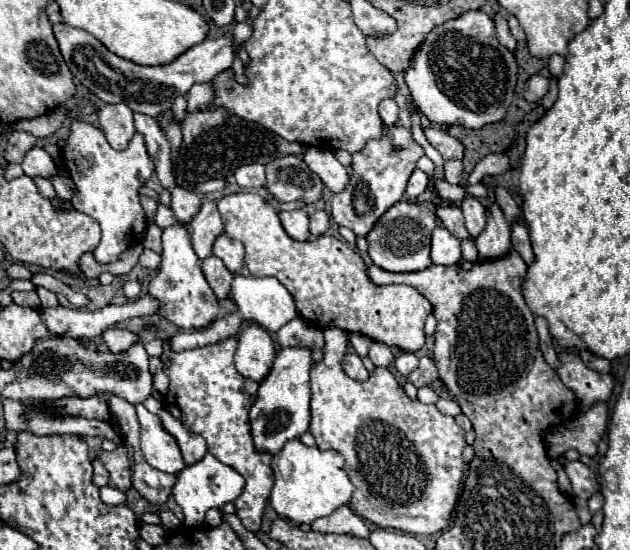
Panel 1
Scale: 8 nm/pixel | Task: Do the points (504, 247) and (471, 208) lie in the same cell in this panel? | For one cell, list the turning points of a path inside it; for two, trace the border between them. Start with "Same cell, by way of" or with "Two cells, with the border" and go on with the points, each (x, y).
Two cells, with the border (475, 239), (480, 234), (482, 234), (484, 228), (486, 228), (487, 208)

